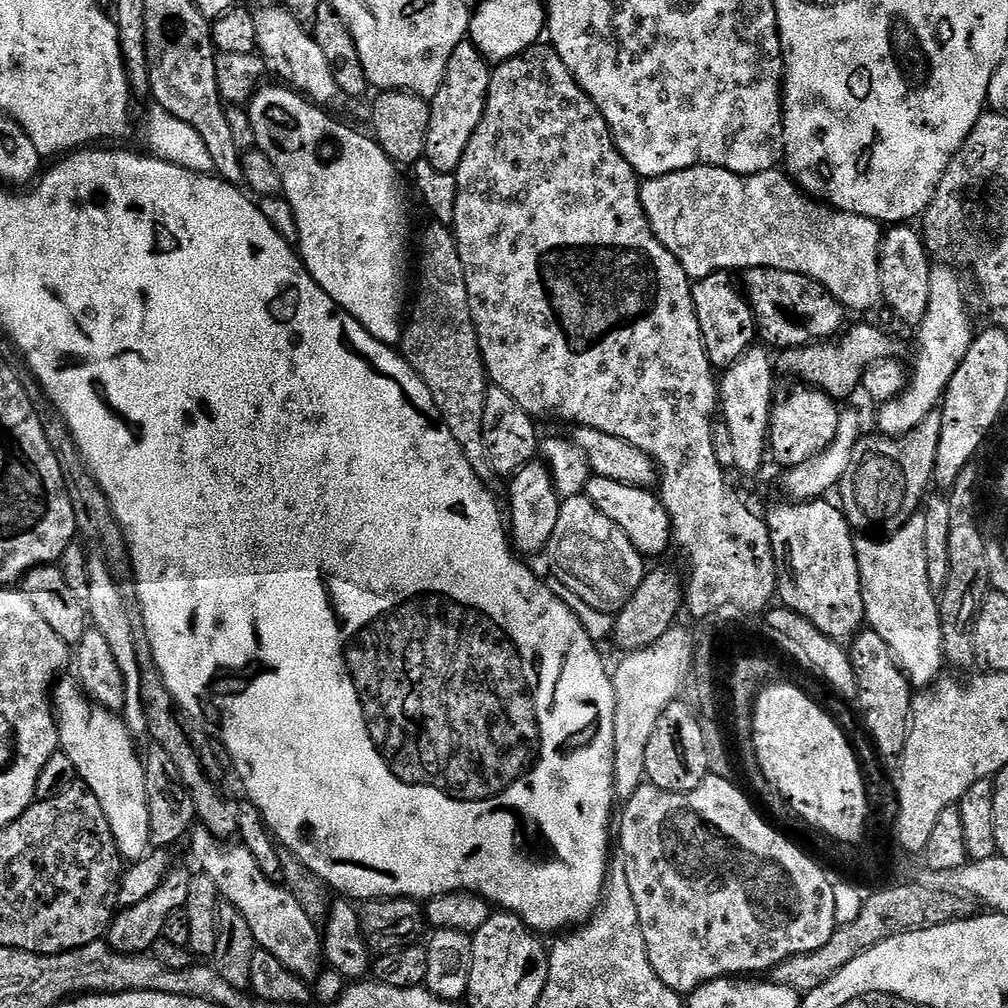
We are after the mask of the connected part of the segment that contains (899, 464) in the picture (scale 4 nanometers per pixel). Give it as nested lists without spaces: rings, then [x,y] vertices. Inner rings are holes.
[[[939,411],[931,412],[926,420],[923,420],[913,432],[908,433],[908,435],[903,438],[879,438],[880,440],[868,440],[868,438],[861,438],[854,446],[854,454],[852,455],[850,466],[846,470],[846,474],[841,478],[838,485],[838,493],[840,492],[841,500],[839,500],[839,503],[842,505],[842,511],[844,515],[848,517],[848,522],[852,525],[853,529],[872,530],[868,528],[881,528],[881,530],[884,531],[881,533],[891,534],[895,532],[896,529],[901,528],[911,516],[917,515],[917,513],[921,511],[922,501],[925,499],[924,491],[927,490],[928,484],[930,488],[930,481],[933,479],[934,469],[936,467],[936,451],[938,450],[938,440],[934,440],[934,432],[938,430],[939,416]]]

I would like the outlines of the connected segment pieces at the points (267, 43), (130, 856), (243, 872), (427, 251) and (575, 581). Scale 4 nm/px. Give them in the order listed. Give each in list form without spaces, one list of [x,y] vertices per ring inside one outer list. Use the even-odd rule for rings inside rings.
[[[286,9],[278,10],[260,10],[253,13],[259,55],[265,60],[266,65],[275,71],[274,76],[283,79],[281,80],[283,83],[317,105],[328,105],[327,103],[336,96],[339,97],[340,91],[335,84],[333,70],[322,48],[318,46],[313,35]]]
[[[61,679],[54,688],[55,717],[60,723],[60,748],[62,754],[72,763],[72,772],[80,775],[83,787],[98,798],[106,820],[110,824],[112,837],[116,843],[116,851],[125,861],[140,860],[150,852],[150,802],[148,801],[148,782],[144,773],[144,760],[136,757],[136,744],[123,719],[117,713],[97,707],[94,710],[80,710],[76,693],[81,687],[75,679]]]
[[[200,826],[191,833],[192,856],[200,863],[199,871],[213,880],[217,893],[228,899],[236,907],[235,915],[250,926],[257,945],[263,951],[274,954],[286,970],[290,970],[305,982],[316,980],[314,996],[325,1006],[331,1006],[343,994],[346,981],[338,973],[325,970],[324,945],[321,929],[316,929],[317,921],[307,916],[303,906],[295,901],[288,890],[279,883],[266,878],[259,869],[254,855],[245,846],[231,848],[231,843],[221,842],[209,832],[207,827]],[[325,970],[320,976],[320,971]],[[320,976],[320,977],[319,977]]]
[[[433,223],[433,228],[429,230],[424,236],[424,257],[420,260],[420,289],[416,292],[416,305],[412,308],[412,317],[407,320],[406,327],[402,332],[402,355],[405,360],[408,361],[408,365],[411,366],[413,372],[423,380],[424,385],[428,387],[428,392],[432,396],[432,404],[434,408],[440,411],[439,419],[442,421],[443,427],[450,430],[450,434],[454,439],[460,443],[460,451],[463,452],[464,457],[472,463],[472,469],[474,474],[478,474],[480,481],[486,486],[492,486],[495,480],[498,480],[498,475],[495,469],[492,468],[491,458],[488,453],[488,445],[486,443],[486,431],[484,429],[484,411],[486,410],[487,394],[490,389],[490,381],[488,379],[488,372],[484,368],[484,359],[480,353],[480,347],[478,346],[478,334],[476,333],[476,327],[472,321],[472,311],[470,310],[470,302],[468,301],[468,287],[466,286],[466,274],[464,273],[464,267],[462,266],[462,258],[458,254],[456,249],[456,237],[445,225],[439,223]]]
[[[575,494],[569,500],[560,504],[560,534],[558,530],[558,539],[555,541],[556,557],[553,558],[552,564],[556,567],[556,576],[577,596],[578,599],[588,599],[588,604],[596,612],[619,613],[620,609],[627,607],[631,603],[633,596],[639,590],[640,585],[644,582],[646,575],[645,557],[626,538],[626,534],[610,518],[606,518],[599,508],[592,503],[591,499],[584,500],[580,494]]]

